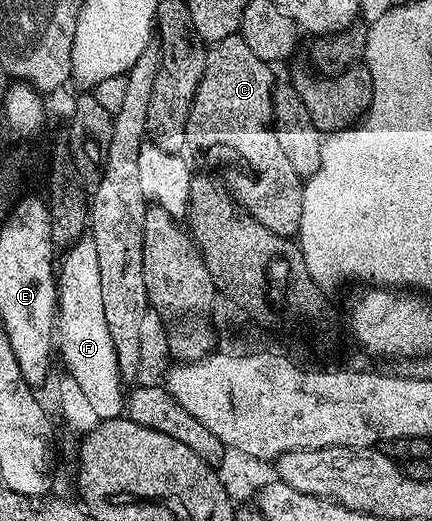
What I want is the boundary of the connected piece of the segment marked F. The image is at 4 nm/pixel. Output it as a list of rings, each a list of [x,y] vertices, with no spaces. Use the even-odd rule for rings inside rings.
[[[81,238],[64,252],[62,264],[56,268],[58,285],[58,307],[56,309],[56,348],[62,351],[65,371],[76,378],[76,386],[84,393],[86,401],[92,406],[96,418],[117,420],[124,412],[124,381],[118,369],[116,350],[112,346],[112,334],[108,334],[108,322],[104,319],[104,305],[100,294],[100,262],[96,262],[96,246],[89,238]]]

